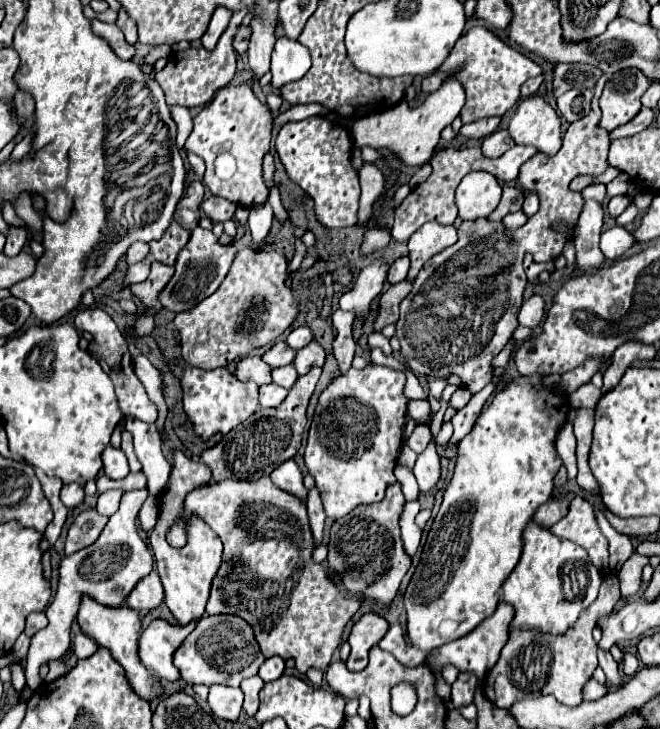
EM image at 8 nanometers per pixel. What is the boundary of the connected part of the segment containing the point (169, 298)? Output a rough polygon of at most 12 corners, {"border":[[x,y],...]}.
{"border":[[201,227],[159,297],[173,313],[217,291],[237,251]]}

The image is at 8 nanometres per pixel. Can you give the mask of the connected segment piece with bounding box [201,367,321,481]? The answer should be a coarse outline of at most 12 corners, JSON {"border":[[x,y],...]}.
{"border":[[321,369],[259,409],[201,461],[213,481],[255,481],[295,457]]}

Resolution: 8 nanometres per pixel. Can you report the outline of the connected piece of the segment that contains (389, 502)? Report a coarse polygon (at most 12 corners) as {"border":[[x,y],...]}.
{"border":[[401,485],[333,523],[327,561],[389,605],[411,567]]}

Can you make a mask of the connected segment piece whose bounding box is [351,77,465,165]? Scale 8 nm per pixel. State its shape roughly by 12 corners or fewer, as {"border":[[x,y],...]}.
{"border":[[453,77],[411,109],[351,125],[355,147],[389,149],[407,165],[431,159],[465,103]]}

